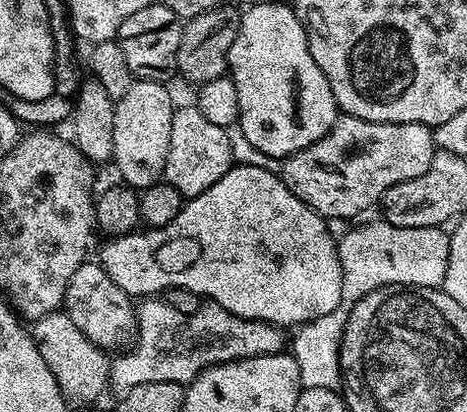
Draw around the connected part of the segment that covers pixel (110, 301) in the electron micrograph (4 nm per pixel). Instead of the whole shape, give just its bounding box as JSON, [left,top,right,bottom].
[63,260,137,351]

